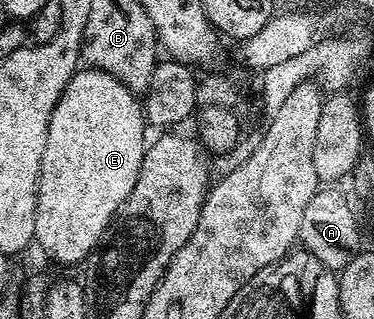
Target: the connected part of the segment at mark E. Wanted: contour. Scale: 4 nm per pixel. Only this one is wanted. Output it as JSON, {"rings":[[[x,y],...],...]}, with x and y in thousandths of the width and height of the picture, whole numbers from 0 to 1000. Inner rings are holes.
{"rings":[[[235,207],[195,229],[131,373],[126,458],[115,470],[99,574],[88,737],[96,774],[110,774],[136,812],[163,828],[227,821],[257,793],[377,542],[393,461],[388,401],[393,379],[380,317],[329,270],[318,245]]]}

